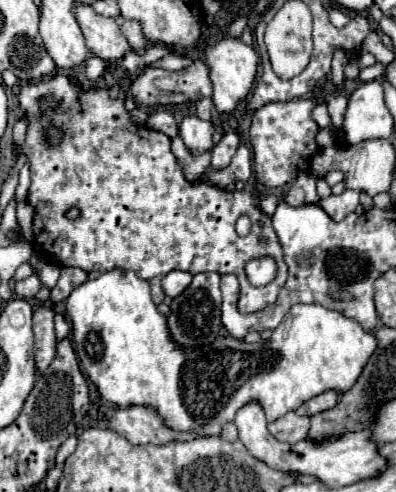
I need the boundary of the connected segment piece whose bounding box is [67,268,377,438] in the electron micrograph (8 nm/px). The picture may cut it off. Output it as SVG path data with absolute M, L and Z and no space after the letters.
M119 268L77 286L67 298L67 316L73 326L77 356L101 398L121 408L149 406L161 416L167 428L175 432L197 432L201 438L221 436L223 426L235 420L237 410L251 402L261 404L267 420L273 422L321 392L349 390L377 348L377 340L371 332L365 332L355 320L327 310L321 304L291 306L283 322L273 330L271 340L247 344L245 340L223 336L201 348L185 348L173 340L167 318L151 300L149 284L135 272Z

